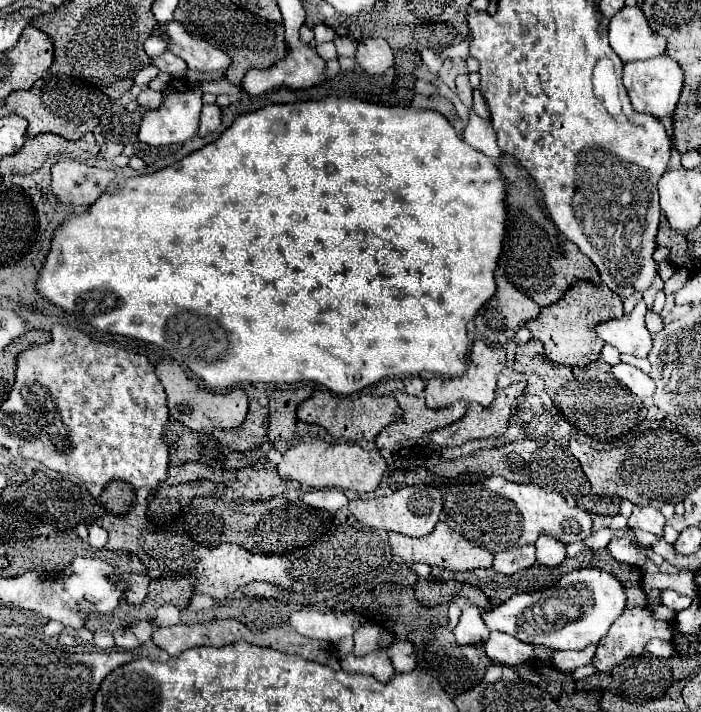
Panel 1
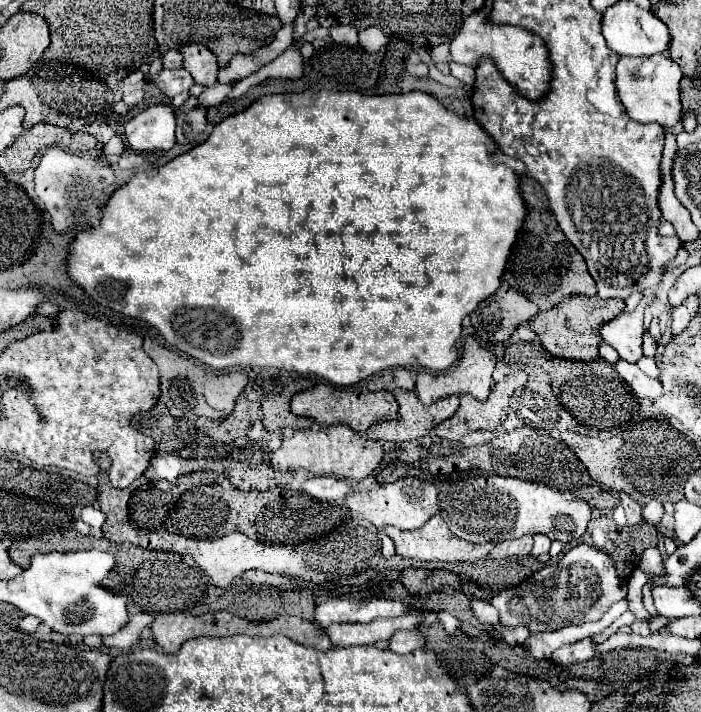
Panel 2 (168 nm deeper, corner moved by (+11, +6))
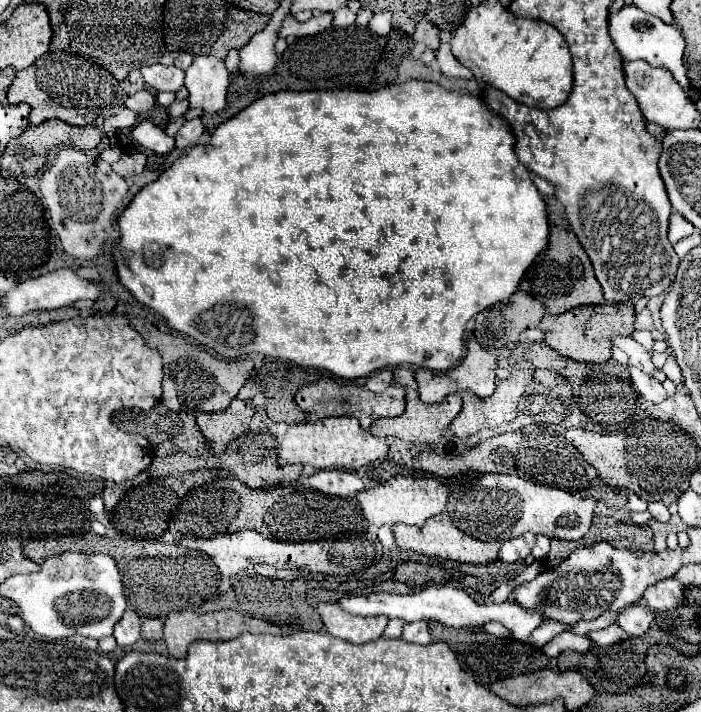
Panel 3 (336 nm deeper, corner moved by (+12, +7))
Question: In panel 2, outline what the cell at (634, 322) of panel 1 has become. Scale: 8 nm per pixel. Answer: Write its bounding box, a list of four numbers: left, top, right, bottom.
[601,310,643,362]

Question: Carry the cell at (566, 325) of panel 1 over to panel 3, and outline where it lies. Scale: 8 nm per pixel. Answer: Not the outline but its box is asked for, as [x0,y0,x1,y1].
[538,303,634,363]

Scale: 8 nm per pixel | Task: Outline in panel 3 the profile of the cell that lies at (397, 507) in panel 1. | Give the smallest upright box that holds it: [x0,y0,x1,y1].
[356,475,444,527]

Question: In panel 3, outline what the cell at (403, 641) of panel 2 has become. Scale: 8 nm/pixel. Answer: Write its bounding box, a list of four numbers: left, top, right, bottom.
[402,621,432,645]

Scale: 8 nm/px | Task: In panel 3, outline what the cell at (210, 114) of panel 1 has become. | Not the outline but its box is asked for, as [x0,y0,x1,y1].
[176,119,204,149]

